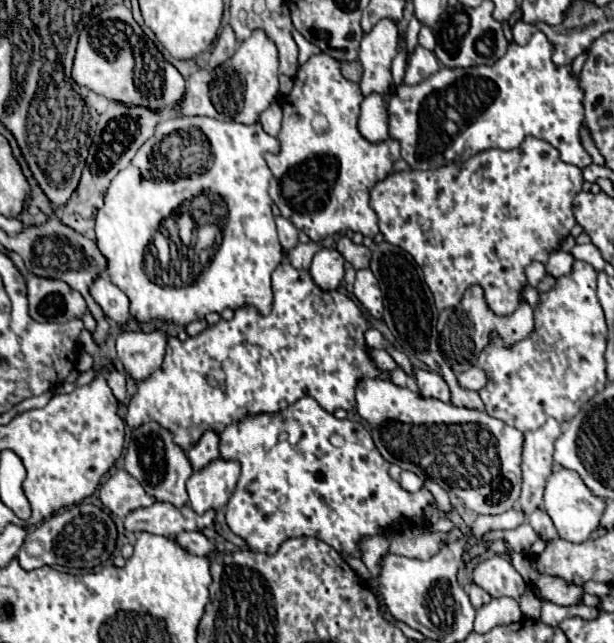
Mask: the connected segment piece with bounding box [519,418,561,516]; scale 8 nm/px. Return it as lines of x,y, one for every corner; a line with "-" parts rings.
549,418
539,430
525,432
525,444
523,444
523,484
521,484
521,496
519,506
525,516
531,514
531,510
539,508
543,502
543,490
545,480
551,474
553,464
553,442
559,438
561,428
559,422

